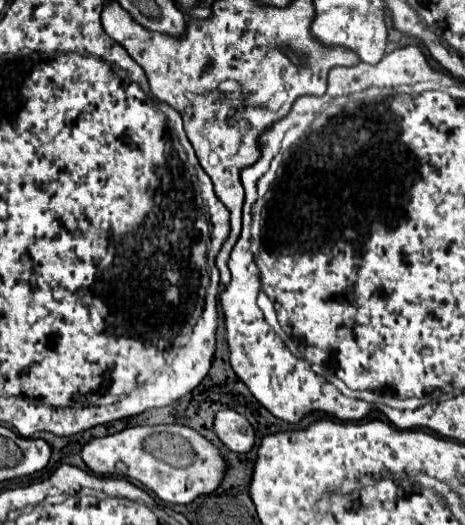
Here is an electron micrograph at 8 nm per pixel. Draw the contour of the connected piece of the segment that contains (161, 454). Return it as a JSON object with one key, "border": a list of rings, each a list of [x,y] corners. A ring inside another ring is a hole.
{"border":[[[181,424],[135,426],[103,438],[93,438],[83,446],[81,458],[91,472],[99,476],[115,474],[139,480],[143,486],[153,490],[163,502],[169,504],[189,504],[201,494],[211,494],[219,486],[227,468],[221,452],[207,438],[203,438],[193,428]],[[143,448],[147,452],[153,452],[155,456],[143,452]]]}

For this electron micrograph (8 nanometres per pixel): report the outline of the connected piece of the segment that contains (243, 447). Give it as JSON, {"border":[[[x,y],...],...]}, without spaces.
{"border":[[[219,410],[213,428],[219,440],[233,452],[249,452],[255,444],[253,426],[235,410]]]}

